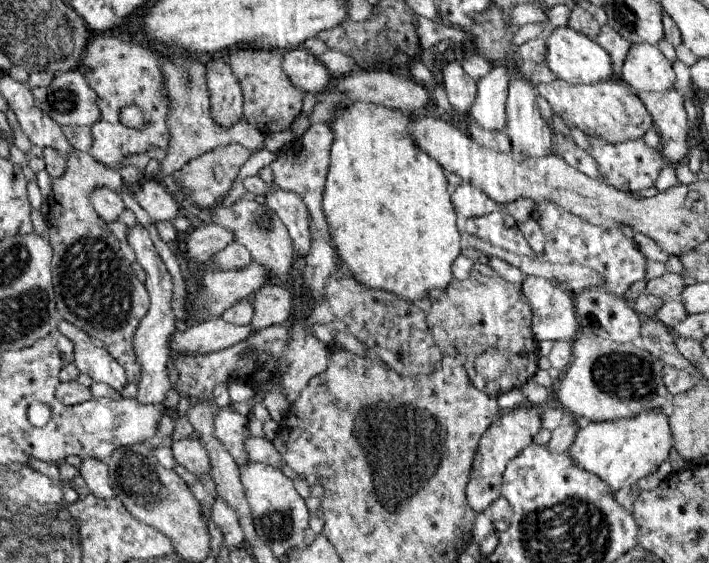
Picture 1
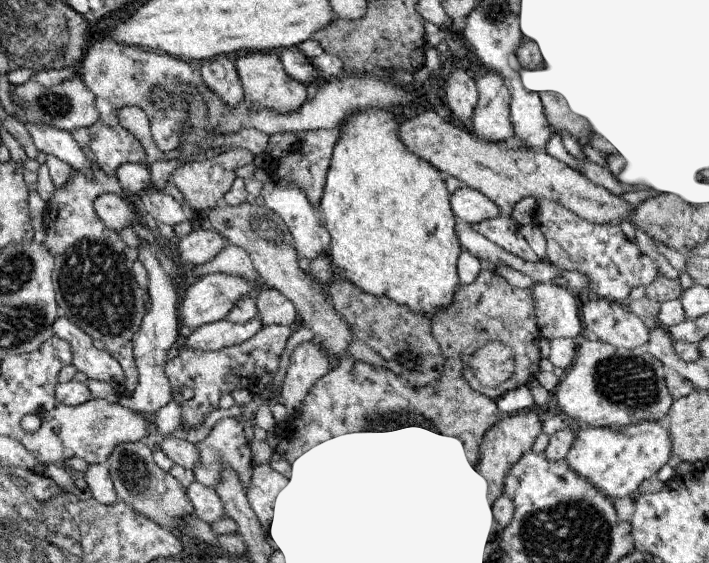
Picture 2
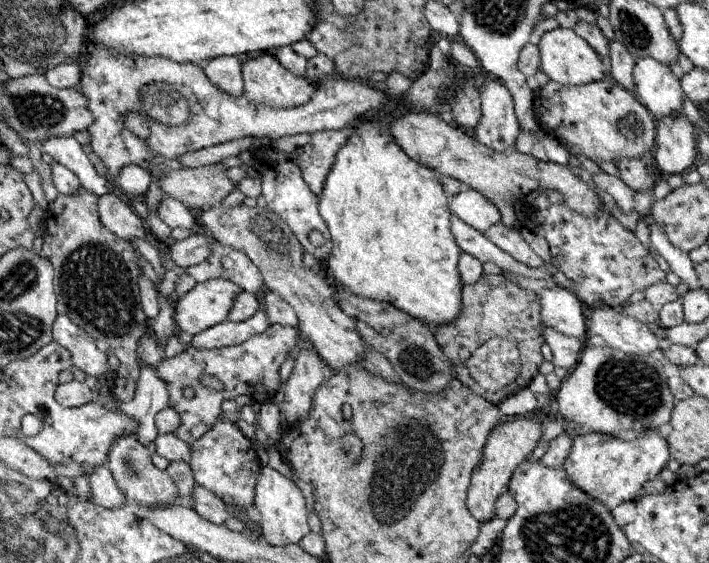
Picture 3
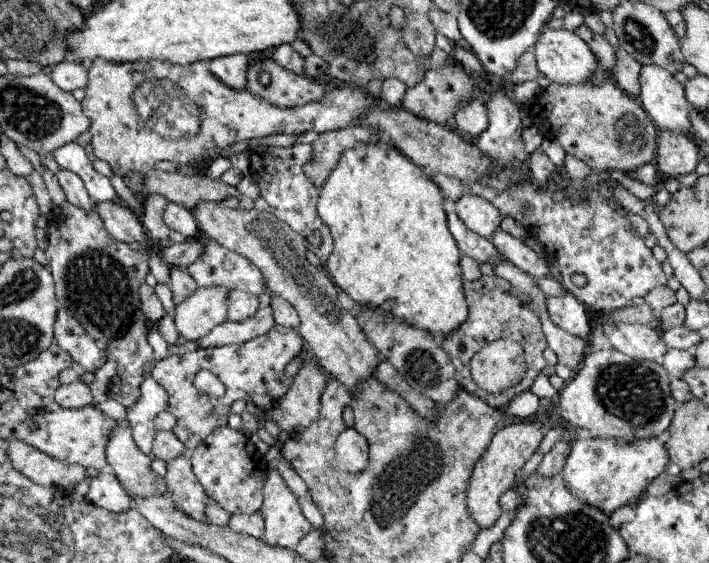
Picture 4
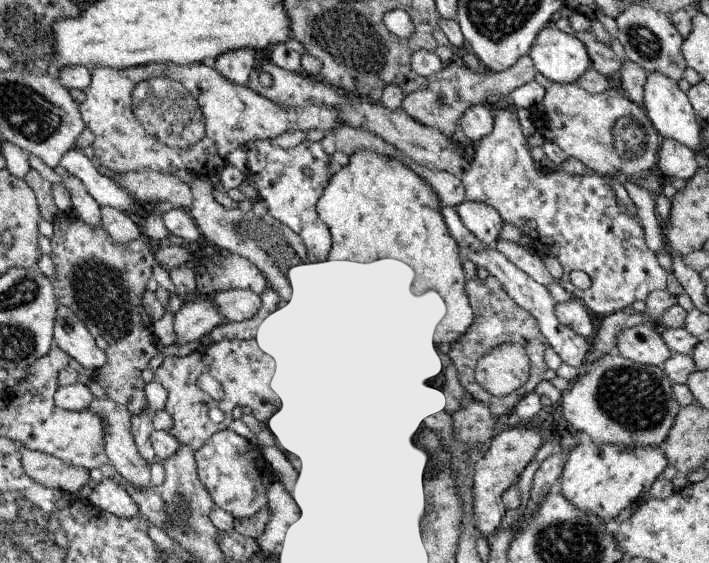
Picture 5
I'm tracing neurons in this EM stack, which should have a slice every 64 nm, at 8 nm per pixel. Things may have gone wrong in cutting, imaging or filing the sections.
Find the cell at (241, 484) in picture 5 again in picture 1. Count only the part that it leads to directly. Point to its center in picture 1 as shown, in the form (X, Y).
(229, 426)

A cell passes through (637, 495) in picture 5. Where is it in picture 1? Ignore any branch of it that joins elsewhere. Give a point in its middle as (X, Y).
(621, 452)

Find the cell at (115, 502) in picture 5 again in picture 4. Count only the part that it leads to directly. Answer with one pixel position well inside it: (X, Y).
(104, 491)

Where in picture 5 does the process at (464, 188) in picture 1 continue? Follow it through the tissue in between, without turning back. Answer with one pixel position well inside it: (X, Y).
(483, 221)

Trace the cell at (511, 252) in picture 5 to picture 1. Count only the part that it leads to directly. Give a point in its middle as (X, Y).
(499, 229)

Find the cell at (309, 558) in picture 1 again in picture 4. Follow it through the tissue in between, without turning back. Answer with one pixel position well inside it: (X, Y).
(243, 552)

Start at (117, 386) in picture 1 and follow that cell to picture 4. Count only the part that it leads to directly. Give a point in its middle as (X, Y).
(71, 337)

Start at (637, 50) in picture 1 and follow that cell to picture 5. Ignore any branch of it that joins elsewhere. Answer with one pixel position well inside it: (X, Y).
(667, 107)

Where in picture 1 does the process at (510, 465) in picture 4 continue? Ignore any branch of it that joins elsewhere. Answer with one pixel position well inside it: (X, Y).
(507, 437)

